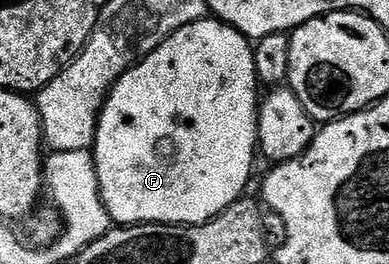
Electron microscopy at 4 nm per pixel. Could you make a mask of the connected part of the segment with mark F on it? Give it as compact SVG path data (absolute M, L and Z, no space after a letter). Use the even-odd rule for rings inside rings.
M203 19L191 25L180 27L180 31L176 31L168 39L164 39L164 43L157 45L148 56L143 57L138 64L127 69L124 76L110 90L106 98L106 103L102 106L101 113L98 114L98 134L94 140L94 148L92 150L94 162L96 163L96 171L98 172L100 195L102 196L102 202L108 211L111 222L118 227L125 227L127 225L202 225L205 221L210 221L213 217L218 217L229 205L239 200L245 194L242 192L245 191L246 184L250 181L250 172L254 169L254 153L256 157L256 150L258 149L258 106L260 104L260 92L258 93L258 89L260 90L260 82L256 75L256 63L254 62L254 51L251 42L243 33L239 33L237 29L233 29L225 21L219 21L217 19Z

